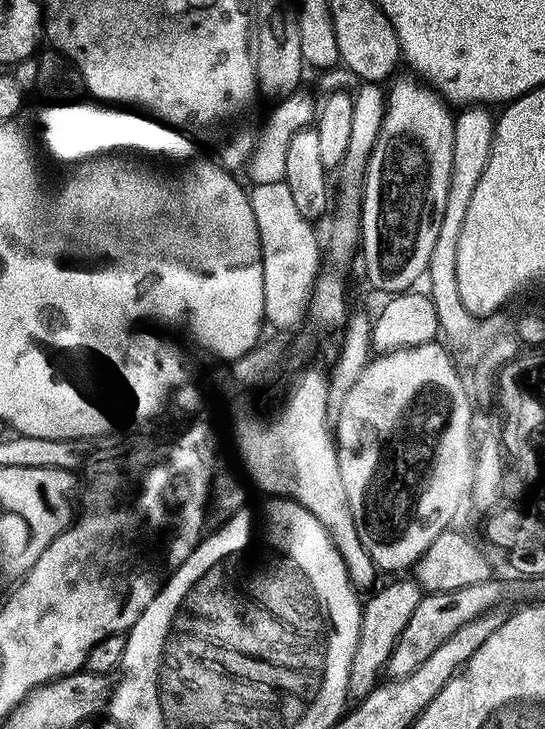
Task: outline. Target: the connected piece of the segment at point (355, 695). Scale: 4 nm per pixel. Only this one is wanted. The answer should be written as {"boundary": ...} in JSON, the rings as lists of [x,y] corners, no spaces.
{"boundary":[[[404,578],[393,579],[396,581],[386,585],[385,588],[377,587],[371,593],[373,596],[363,601],[358,646],[354,652],[354,662],[350,664],[350,682],[348,683],[348,694],[353,701],[359,702],[366,699],[375,690],[377,684],[381,683],[382,673],[388,667],[390,654],[402,630],[406,630],[406,622],[410,622],[410,614],[418,610],[418,602],[422,595],[420,585],[412,578],[400,579]]]}

